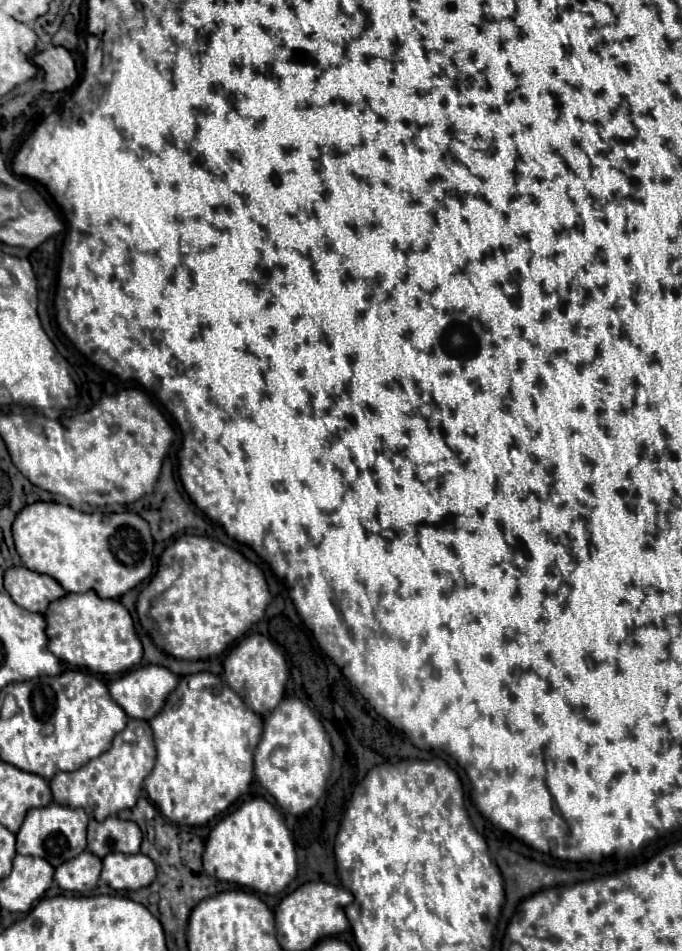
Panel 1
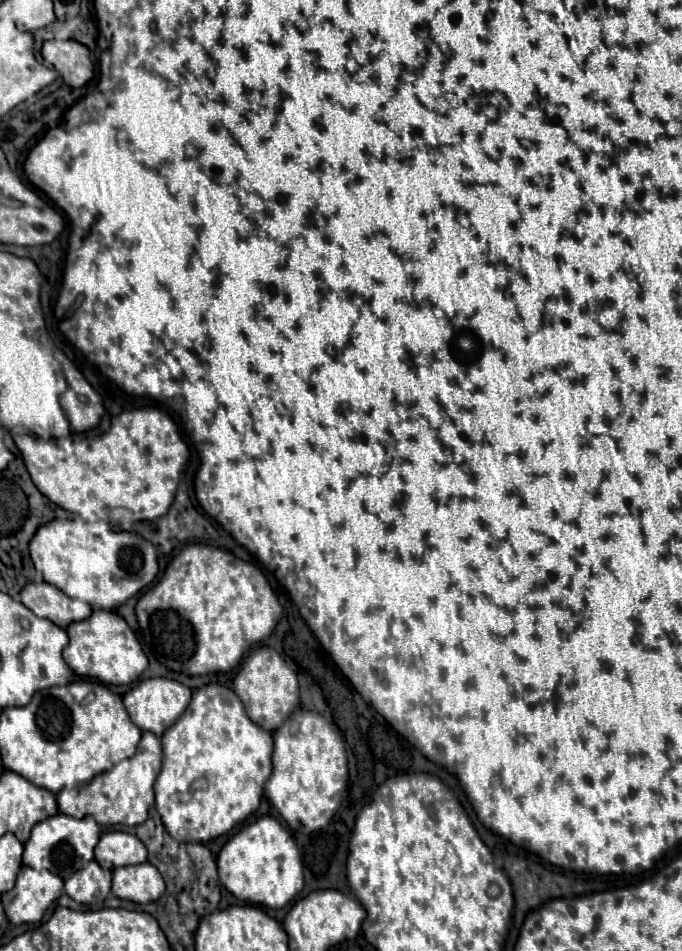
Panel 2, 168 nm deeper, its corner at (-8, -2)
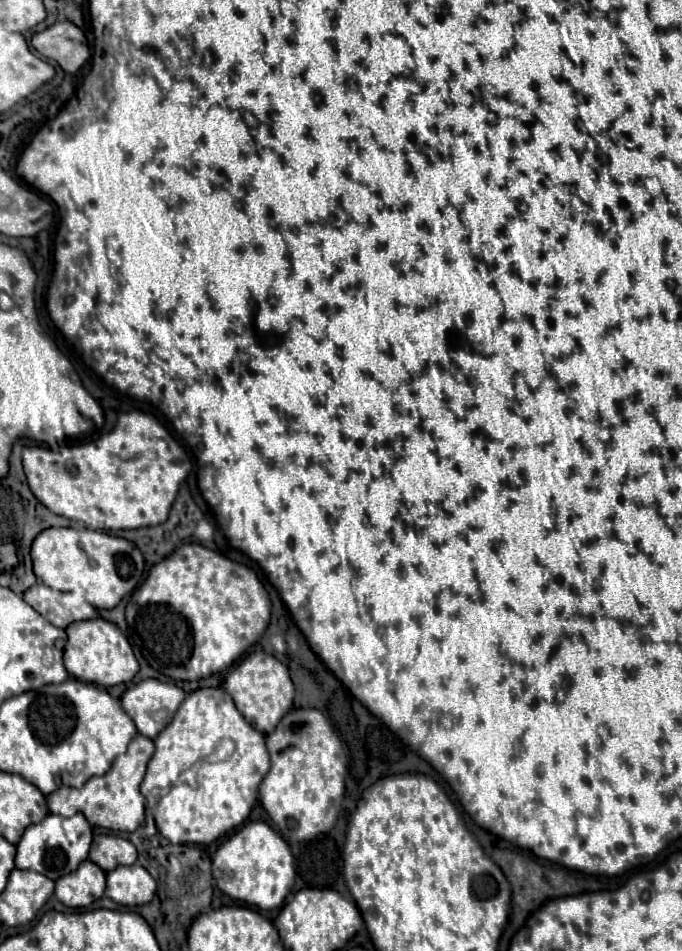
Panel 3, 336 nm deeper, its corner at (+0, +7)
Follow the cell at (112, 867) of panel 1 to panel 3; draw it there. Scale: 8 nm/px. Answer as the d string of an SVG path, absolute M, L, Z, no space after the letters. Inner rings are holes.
M118 867L110 873L106 873L106 897L110 897L118 905L144 905L152 901L156 893L156 881L152 875L140 867Z

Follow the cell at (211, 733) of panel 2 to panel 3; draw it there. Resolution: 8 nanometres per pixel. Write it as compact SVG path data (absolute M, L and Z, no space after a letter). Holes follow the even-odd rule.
M198 689L186 695L184 703L176 711L168 727L154 739L156 751L148 763L146 777L140 791L146 797L146 805L154 815L158 831L174 845L210 845L228 831L240 827L258 797L258 785L264 773L270 769L270 757L264 745L264 735L256 731L238 713L232 697L222 689ZM222 739L234 741L234 753L226 761L216 761L214 751Z

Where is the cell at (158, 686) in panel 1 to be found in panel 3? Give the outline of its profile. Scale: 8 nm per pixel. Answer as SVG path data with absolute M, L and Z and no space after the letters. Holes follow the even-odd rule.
M146 679L132 685L122 697L122 709L132 717L138 733L156 739L160 729L172 721L176 709L184 701L186 693L176 685L160 683L156 679Z

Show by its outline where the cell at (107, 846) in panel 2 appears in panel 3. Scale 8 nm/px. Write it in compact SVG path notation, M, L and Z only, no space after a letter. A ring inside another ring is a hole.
M96 835L90 849L90 861L108 873L116 865L134 865L136 847L118 835Z

